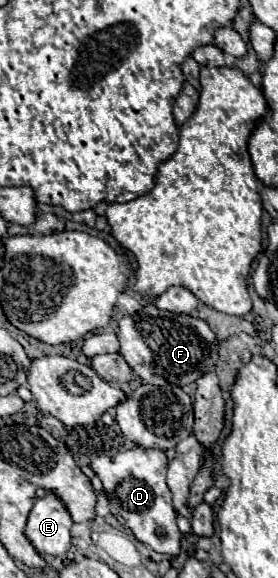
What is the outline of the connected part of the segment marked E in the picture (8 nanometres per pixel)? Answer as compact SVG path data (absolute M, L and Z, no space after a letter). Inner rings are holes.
M46 490L44 498L38 498L30 510L26 536L42 556L62 556L70 548L72 518L62 500Z

